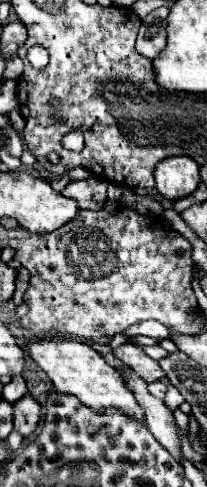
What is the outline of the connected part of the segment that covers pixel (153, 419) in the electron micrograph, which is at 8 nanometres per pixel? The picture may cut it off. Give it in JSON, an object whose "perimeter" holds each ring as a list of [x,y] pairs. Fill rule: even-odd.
{"perimeter":[[[129,367],[121,369],[121,373],[125,375],[125,383],[127,387],[135,393],[137,403],[141,405],[143,413],[145,413],[145,423],[149,427],[149,431],[155,435],[155,439],[175,457],[177,463],[181,463],[183,453],[181,453],[181,445],[179,445],[179,437],[177,437],[177,425],[173,419],[173,413],[163,405],[163,401],[155,399],[149,391],[147,391],[147,383],[143,383]]]}

